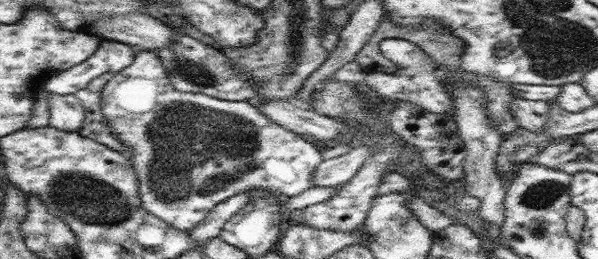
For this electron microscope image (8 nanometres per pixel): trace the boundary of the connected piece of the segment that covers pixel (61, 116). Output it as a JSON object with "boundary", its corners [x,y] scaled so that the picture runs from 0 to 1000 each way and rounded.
{"boundary":[[[77,340],[72,344],[80,359],[80,390],[84,409],[84,463],[82,486],[95,494],[97,502],[109,502],[112,510],[130,510],[132,490],[139,483],[139,463],[142,459],[142,421],[135,402],[135,390],[129,371],[122,363],[102,367],[92,363],[90,355],[80,355]]]}

